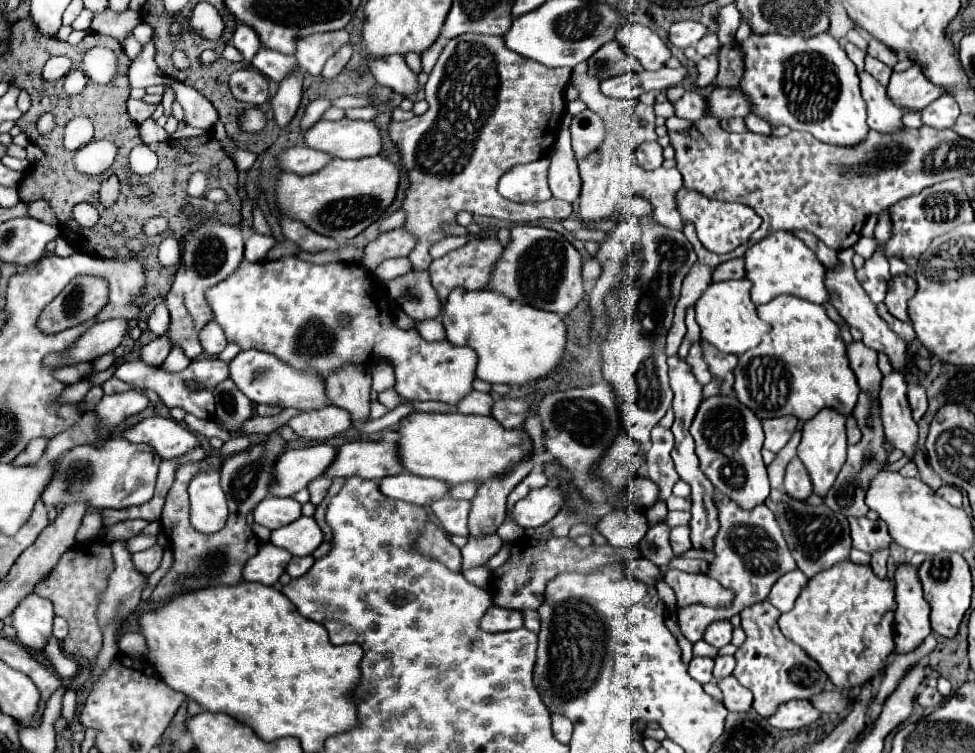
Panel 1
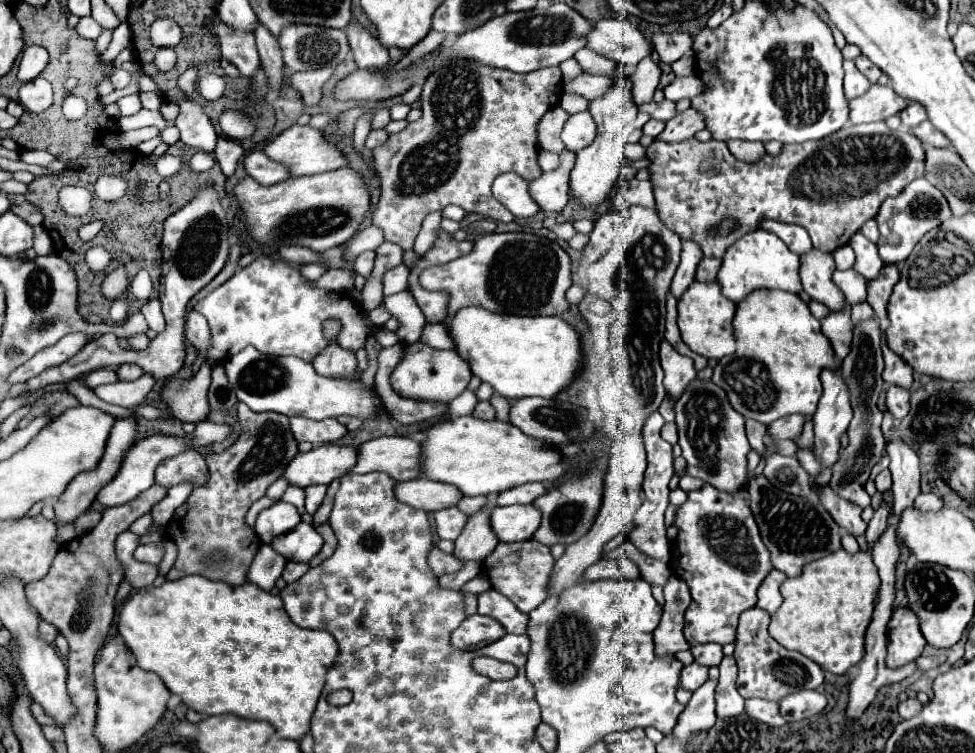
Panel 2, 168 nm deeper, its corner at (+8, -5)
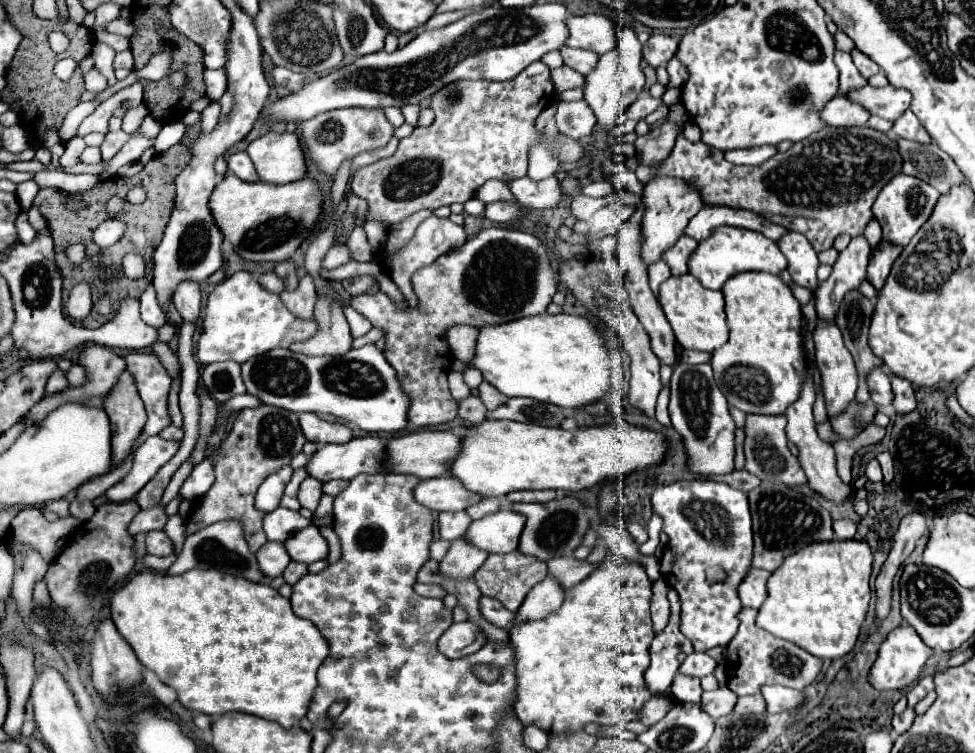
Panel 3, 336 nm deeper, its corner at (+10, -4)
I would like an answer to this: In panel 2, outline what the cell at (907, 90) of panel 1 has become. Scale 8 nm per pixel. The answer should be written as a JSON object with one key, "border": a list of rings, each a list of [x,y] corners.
{"border":[[[872,85],[868,93],[862,97],[856,97],[848,101],[850,107],[850,123],[872,123],[872,121],[884,121],[890,115],[896,115],[908,105],[906,99],[896,95],[890,87]]]}

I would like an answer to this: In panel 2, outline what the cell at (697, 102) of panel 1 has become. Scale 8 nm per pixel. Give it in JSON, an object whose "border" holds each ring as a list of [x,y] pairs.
{"border":[[[664,99],[664,101],[660,101],[660,103],[650,101],[650,103],[640,105],[640,111],[644,111],[644,113],[652,115],[654,119],[660,119],[660,121],[670,121],[670,119],[676,115],[676,105],[674,105],[672,101],[668,101],[668,99]]]}

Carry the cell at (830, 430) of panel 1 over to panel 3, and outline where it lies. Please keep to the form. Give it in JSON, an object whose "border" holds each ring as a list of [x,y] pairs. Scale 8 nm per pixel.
{"border":[[[818,320],[816,332],[814,332],[814,344],[816,344],[816,366],[822,376],[822,394],[826,400],[828,418],[836,418],[842,412],[846,412],[846,408],[850,406],[850,402],[854,400],[854,394],[856,394],[858,376],[856,376],[854,360],[852,360],[850,352],[846,350],[846,346],[842,342],[842,334],[838,332],[836,324],[826,324],[826,322]]]}

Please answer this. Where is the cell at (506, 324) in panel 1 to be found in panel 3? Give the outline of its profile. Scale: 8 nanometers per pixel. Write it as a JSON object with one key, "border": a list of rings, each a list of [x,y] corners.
{"border":[[[564,312],[480,326],[470,362],[470,366],[482,372],[488,384],[508,398],[526,396],[562,408],[592,404],[602,398],[608,388],[616,388],[620,364],[620,352],[608,352],[602,336],[586,318]]]}

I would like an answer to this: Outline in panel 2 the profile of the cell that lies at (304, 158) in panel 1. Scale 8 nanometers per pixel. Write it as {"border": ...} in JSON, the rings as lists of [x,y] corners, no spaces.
{"border":[[[250,151],[242,159],[244,171],[256,179],[260,185],[272,185],[290,177],[288,169],[282,163],[270,161],[262,151]]]}

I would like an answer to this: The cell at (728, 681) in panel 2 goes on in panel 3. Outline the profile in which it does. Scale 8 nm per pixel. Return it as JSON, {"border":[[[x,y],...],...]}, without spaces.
{"border":[[[724,684],[724,686],[718,686],[712,692],[704,692],[700,704],[702,704],[702,708],[706,708],[706,712],[710,716],[722,718],[722,716],[728,716],[734,710],[736,700],[738,700],[738,696]]]}

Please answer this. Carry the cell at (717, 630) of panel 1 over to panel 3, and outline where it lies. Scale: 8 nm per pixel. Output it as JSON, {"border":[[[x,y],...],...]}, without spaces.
{"border":[[[692,652],[680,666],[680,672],[682,674],[690,674],[690,676],[706,676],[706,674],[712,674],[714,668],[716,668],[716,660],[708,654],[700,654],[700,652]]]}

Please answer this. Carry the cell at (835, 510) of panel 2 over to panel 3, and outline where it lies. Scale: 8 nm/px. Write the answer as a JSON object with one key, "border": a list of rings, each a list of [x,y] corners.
{"border":[[[812,364],[808,370],[808,380],[806,380],[806,388],[802,390],[802,396],[786,410],[786,418],[788,418],[788,426],[786,426],[786,436],[788,440],[792,440],[798,446],[798,462],[802,466],[802,470],[806,472],[808,484],[814,492],[818,492],[822,498],[838,504],[838,502],[846,502],[852,498],[852,486],[844,484],[838,474],[836,474],[836,456],[834,456],[834,448],[832,444],[824,442],[818,438],[816,434],[816,424],[812,418],[812,404],[814,404],[814,388],[812,388]]]}

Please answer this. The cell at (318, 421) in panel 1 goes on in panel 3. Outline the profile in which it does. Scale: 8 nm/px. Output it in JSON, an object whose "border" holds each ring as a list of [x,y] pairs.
{"border":[[[300,414],[298,420],[300,420],[300,428],[302,428],[308,442],[316,442],[316,444],[338,442],[338,444],[344,444],[352,438],[352,430],[348,426],[326,422],[326,420],[318,418],[316,414]]]}

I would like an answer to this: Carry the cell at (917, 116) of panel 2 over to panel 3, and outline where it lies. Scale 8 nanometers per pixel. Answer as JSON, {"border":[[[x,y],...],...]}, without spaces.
{"border":[[[884,86],[884,88],[860,88],[848,94],[854,102],[862,104],[868,112],[872,112],[874,116],[880,116],[884,120],[894,122],[896,118],[902,116],[902,112],[906,112],[912,104],[912,94],[908,90],[902,88],[894,88],[894,86]]]}

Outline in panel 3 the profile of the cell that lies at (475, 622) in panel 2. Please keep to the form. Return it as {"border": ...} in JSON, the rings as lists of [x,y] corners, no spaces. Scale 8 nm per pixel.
{"border":[[[464,620],[452,624],[444,636],[438,640],[438,650],[446,658],[460,658],[480,650],[486,644],[486,634],[474,626],[474,622]]]}

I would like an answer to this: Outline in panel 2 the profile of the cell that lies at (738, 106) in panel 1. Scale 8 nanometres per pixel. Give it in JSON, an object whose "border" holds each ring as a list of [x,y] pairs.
{"border":[[[690,107],[684,113],[678,113],[672,121],[668,121],[664,131],[656,139],[662,139],[666,143],[684,141],[684,139],[694,137],[694,133],[698,133],[702,129],[704,129],[704,117],[696,109]]]}

